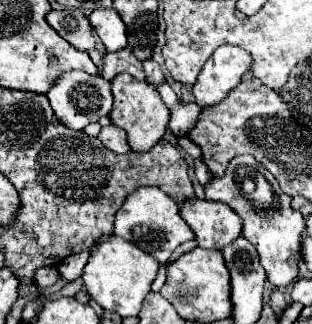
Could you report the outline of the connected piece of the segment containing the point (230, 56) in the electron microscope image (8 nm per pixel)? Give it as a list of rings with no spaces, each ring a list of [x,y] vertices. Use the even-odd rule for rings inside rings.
[[[229,44],[217,48],[201,68],[193,86],[195,104],[199,108],[207,108],[221,102],[235,86],[239,86],[249,66],[251,55],[243,48]]]

